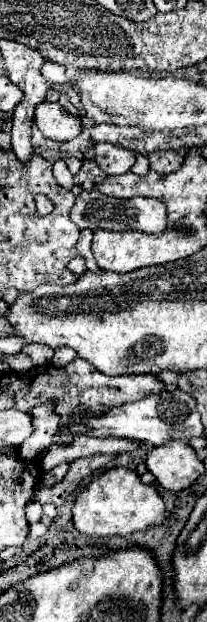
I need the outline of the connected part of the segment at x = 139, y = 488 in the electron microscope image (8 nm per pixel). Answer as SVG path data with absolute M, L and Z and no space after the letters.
M110 468L104 474L92 478L92 482L76 496L74 504L74 526L84 536L130 536L134 532L144 532L152 526L164 522L166 504L154 486L140 482L138 474L128 468Z

